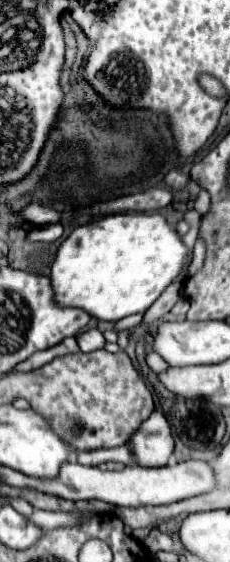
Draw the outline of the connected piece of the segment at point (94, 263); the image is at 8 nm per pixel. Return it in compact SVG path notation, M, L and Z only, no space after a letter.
M121 212L103 216L95 222L75 228L57 248L49 276L53 288L53 302L57 302L57 306L73 306L85 310L97 320L117 322L129 314L145 312L173 282L173 278L179 276L185 260L187 260L187 248L181 242L181 236L161 214Z

